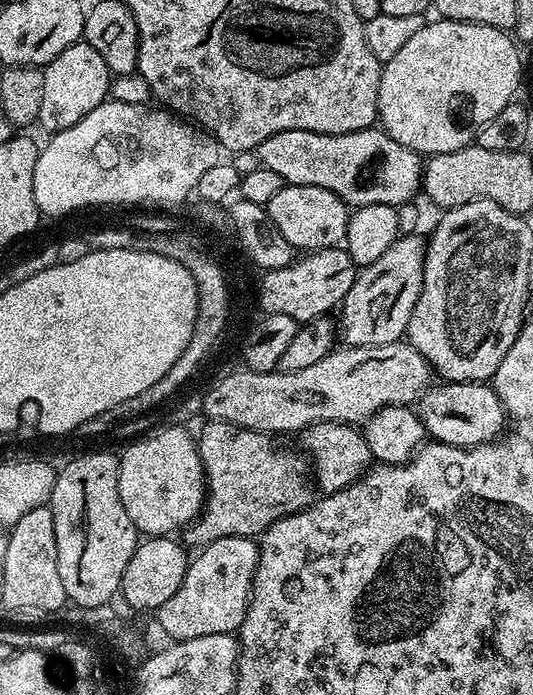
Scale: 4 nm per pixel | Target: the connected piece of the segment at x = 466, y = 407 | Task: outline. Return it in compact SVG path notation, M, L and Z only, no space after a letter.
M436 383L425 388L418 401L420 421L424 423L425 433L433 441L459 448L473 448L479 444L489 444L505 431L506 413L491 383Z

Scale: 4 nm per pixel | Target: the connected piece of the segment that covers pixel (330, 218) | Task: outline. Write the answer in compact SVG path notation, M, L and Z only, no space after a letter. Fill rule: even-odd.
M285 184L274 198L270 198L266 207L274 226L282 230L282 238L286 238L294 250L334 248L348 232L349 205L330 190L322 190L318 186Z

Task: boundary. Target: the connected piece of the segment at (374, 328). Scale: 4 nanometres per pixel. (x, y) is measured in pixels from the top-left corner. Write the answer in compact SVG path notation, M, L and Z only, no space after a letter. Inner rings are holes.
M416 234L401 235L378 262L370 262L370 266L357 271L354 286L350 286L350 294L346 294L338 309L338 332L345 345L382 346L405 339L424 281L426 244L419 238Z

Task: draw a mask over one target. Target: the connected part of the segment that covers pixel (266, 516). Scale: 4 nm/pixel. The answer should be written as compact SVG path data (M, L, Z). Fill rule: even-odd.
M208 420L205 425L200 436L198 432L198 447L200 460L204 463L206 495L204 509L186 529L189 545L207 546L210 542L227 536L259 537L274 522L278 522L284 516L301 512L303 508L313 503L314 484L309 473L308 476L304 473L306 460L300 452L301 457L296 452L287 452L286 449L272 444L271 435L255 432L249 428L239 428L233 424L227 424L225 420Z

